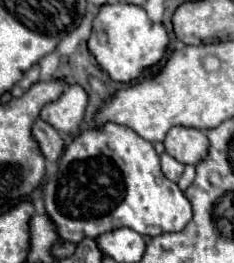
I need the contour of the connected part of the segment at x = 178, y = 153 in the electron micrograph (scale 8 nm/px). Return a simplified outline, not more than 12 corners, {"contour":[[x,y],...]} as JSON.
{"contour":[[173,126],[165,152],[183,164],[207,156],[203,130]]}

